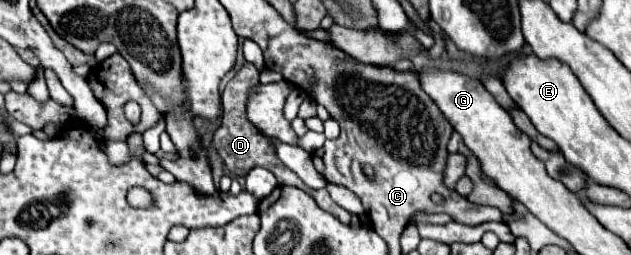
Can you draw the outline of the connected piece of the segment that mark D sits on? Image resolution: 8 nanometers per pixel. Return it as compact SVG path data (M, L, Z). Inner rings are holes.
M244 63L244 65L238 69L238 73L232 77L232 81L226 85L226 89L224 89L224 95L222 95L224 113L222 113L222 123L220 123L220 127L216 129L216 133L214 133L214 147L216 147L216 151L220 153L220 157L224 159L226 169L228 169L230 173L234 173L236 177L246 177L246 173L248 173L250 169L254 169L254 167L258 167L258 165L260 165L260 167L266 167L268 171L272 171L272 173L276 175L276 179L278 179L280 185L290 185L290 187L298 187L298 189L306 191L308 195L314 197L314 201L316 201L324 211L332 213L336 219L340 219L342 223L348 225L350 219L352 219L352 215L350 215L346 209L338 207L338 205L332 201L332 197L328 195L326 189L310 189L308 185L304 185L302 179L300 179L294 171L290 171L290 169L278 159L276 149L274 149L274 145L268 141L268 137L260 135L260 131L256 131L256 127L246 119L246 95L248 95L248 89L250 89L252 85L258 85L258 83L260 83L258 79L260 79L258 69L256 69L252 63Z

